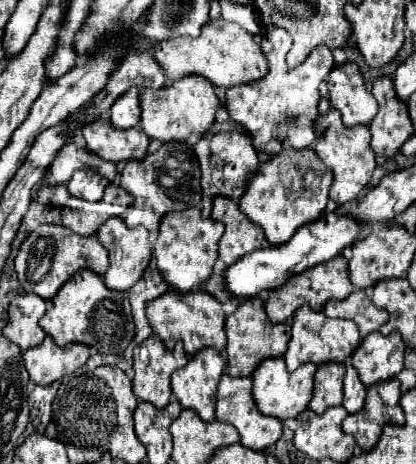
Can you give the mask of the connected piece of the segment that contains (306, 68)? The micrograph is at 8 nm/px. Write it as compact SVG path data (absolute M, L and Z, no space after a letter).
M274 28L266 30L262 36L262 52L270 62L270 72L258 82L246 86L234 86L226 92L226 108L232 120L240 122L256 144L258 152L276 154L284 148L308 148L314 142L314 122L318 118L320 102L320 82L334 68L332 50L328 46L318 46L312 54L296 68L288 68L286 54L292 46L292 38L286 30Z

